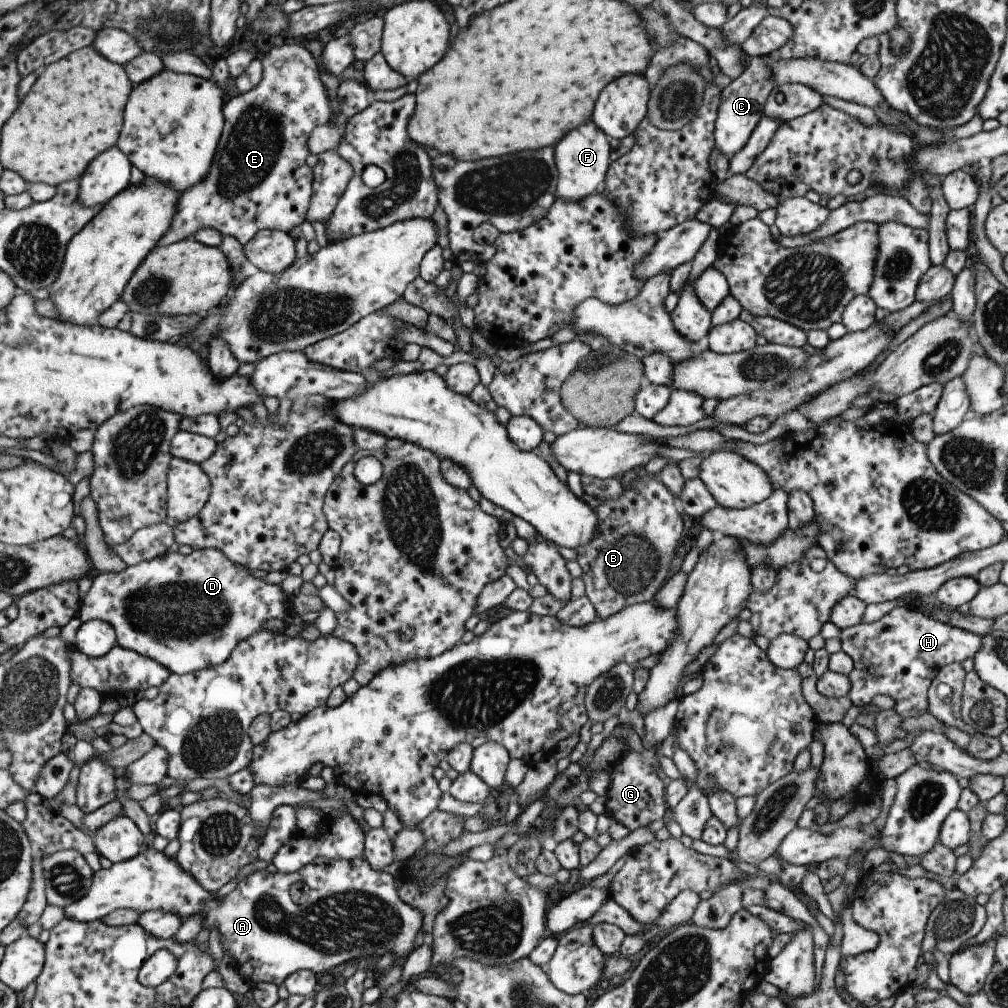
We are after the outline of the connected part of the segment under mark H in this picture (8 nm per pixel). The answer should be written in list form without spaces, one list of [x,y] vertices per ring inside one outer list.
[[[907,605],[893,608],[877,621],[864,624],[857,623],[841,629],[838,638],[841,651],[848,654],[852,660],[851,672],[846,676],[850,682],[847,696],[852,704],[865,707],[870,704],[871,698],[875,694],[885,694],[885,696],[893,698],[895,701],[893,710],[902,718],[921,716],[927,711],[928,686],[942,666],[963,662],[965,658],[972,658],[980,648],[980,638],[976,634],[939,622]]]

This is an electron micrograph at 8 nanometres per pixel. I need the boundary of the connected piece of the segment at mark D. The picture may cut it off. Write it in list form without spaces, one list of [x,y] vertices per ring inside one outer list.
[[[206,548],[192,550],[189,555],[181,555],[179,553],[165,553],[164,555],[152,558],[151,560],[131,565],[116,573],[94,573],[92,584],[87,590],[83,599],[80,600],[77,616],[81,623],[97,619],[113,627],[115,642],[118,647],[132,650],[144,657],[149,657],[151,660],[164,666],[170,673],[184,675],[187,673],[197,672],[206,666],[215,666],[224,663],[228,659],[229,653],[235,648],[235,645],[249,635],[257,631],[267,631],[261,628],[261,624],[269,618],[281,619],[283,616],[291,612],[289,598],[280,590],[278,585],[270,585],[265,583],[263,579],[253,578],[238,570],[220,550]]]

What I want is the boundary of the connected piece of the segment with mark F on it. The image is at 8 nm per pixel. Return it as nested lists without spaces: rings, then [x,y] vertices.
[[[591,121],[572,128],[563,138],[560,138],[554,145],[554,163],[558,172],[556,184],[556,198],[561,197],[563,201],[580,201],[598,192],[599,184],[604,182],[606,170],[610,163],[610,139],[604,132],[601,132]]]

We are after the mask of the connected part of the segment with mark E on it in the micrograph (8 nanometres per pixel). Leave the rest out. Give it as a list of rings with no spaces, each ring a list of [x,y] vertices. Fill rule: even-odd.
[[[268,43],[262,49],[262,55],[261,80],[250,91],[225,100],[222,106],[223,130],[209,170],[199,182],[180,194],[173,220],[157,245],[193,237],[199,229],[215,229],[223,237],[233,237],[244,245],[260,230],[292,234],[293,229],[303,222],[312,193],[312,169],[305,164],[305,157],[310,154],[308,134],[315,125],[328,124],[330,104],[315,59],[301,44]]]

